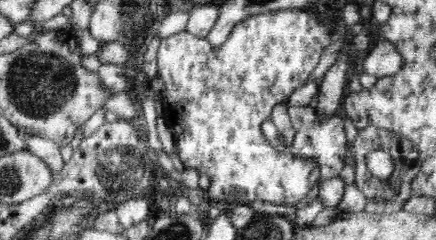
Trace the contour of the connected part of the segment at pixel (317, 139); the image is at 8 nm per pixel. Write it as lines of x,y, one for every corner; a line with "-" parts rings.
313,104
308,106
287,106
292,126
296,130
293,144
290,147
290,155
297,158
314,160
318,170
320,170
319,182
324,179
335,178
344,167
344,159
351,154
347,149
346,133
344,132
344,120
334,116
328,122
322,123
315,112

